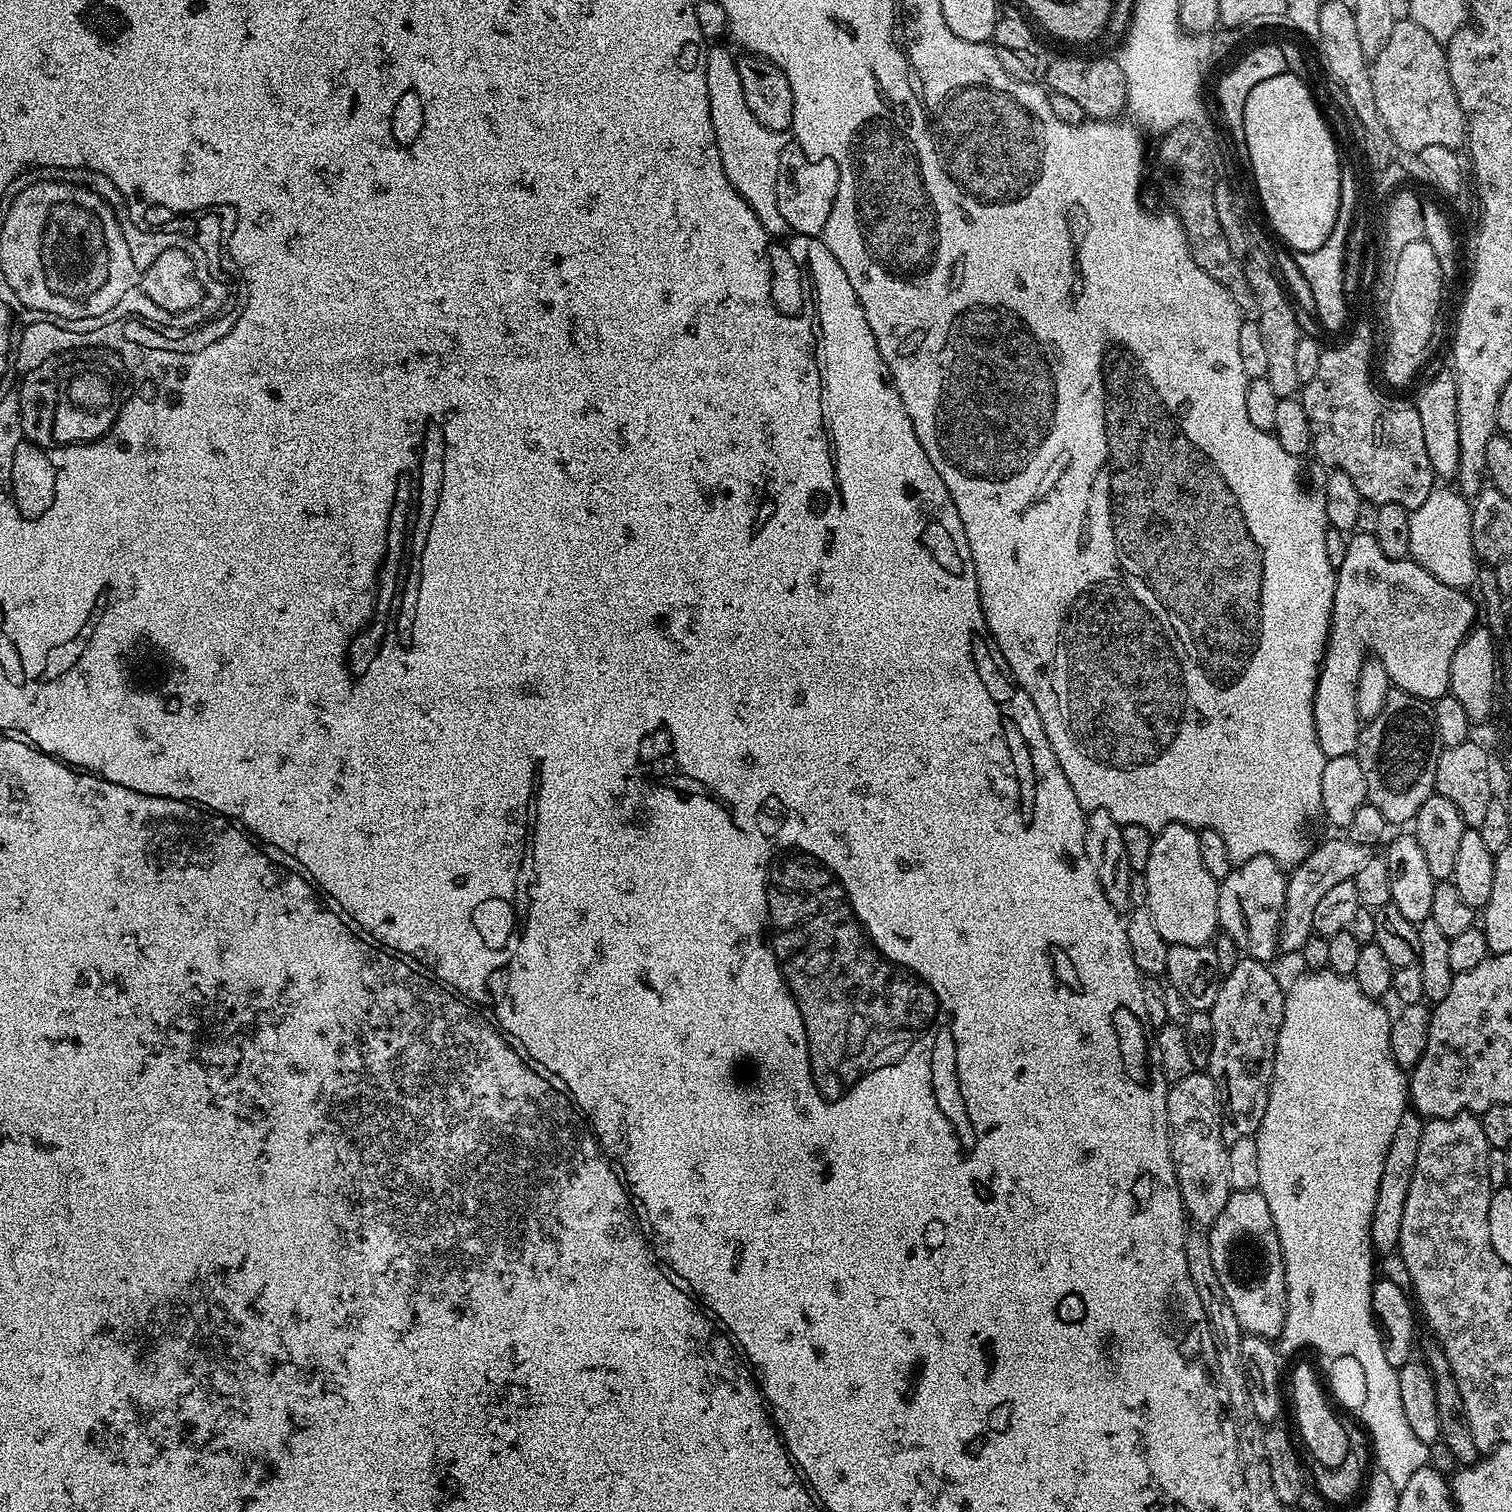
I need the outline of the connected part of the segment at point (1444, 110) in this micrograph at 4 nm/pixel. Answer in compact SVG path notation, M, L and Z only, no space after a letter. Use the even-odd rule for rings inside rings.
M1410 18L1397 19L1390 33L1390 38L1371 61L1374 100L1377 102L1381 122L1392 136L1395 147L1401 153L1420 153L1426 146L1446 146L1457 150L1466 144L1468 122L1464 119L1464 111L1458 102L1458 94L1454 94L1454 86L1450 82L1448 54L1445 45L1439 44L1422 26L1418 26Z

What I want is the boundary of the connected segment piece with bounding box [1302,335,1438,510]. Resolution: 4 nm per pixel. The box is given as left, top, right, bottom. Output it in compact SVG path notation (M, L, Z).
M1361 335L1350 344L1340 342L1337 348L1325 347L1314 378L1303 385L1302 403L1310 418L1312 435L1310 452L1325 464L1325 469L1350 474L1350 482L1358 486L1358 494L1365 501L1377 506L1397 504L1411 510L1426 502L1438 478L1432 473L1430 458L1426 454L1426 442L1422 438L1422 421L1418 421L1416 413L1405 407L1384 404L1368 389L1368 346L1367 338Z

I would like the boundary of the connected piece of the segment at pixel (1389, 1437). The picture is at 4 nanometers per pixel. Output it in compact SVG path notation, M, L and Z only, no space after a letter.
M1331 970L1305 971L1303 975L1293 982L1292 989L1290 987L1287 989L1284 998L1284 1017L1278 1034L1268 1105L1266 1114L1262 1118L1262 1126L1255 1134L1258 1146L1258 1182L1260 1183L1258 1191L1262 1194L1262 1198L1266 1198L1266 1206L1270 1206L1270 1214L1278 1230L1278 1242L1282 1246L1284 1269L1286 1270L1288 1305L1286 1306L1284 1329L1280 1332L1278 1344L1281 1344L1279 1347L1285 1353L1286 1351L1292 1352L1295 1348L1313 1348L1325 1360L1323 1375L1326 1377L1327 1387L1335 1403L1341 1409L1344 1407L1350 1415L1357 1416L1364 1423L1364 1428L1368 1431L1369 1438L1372 1439L1372 1448L1376 1451L1375 1467L1382 1474L1388 1475L1392 1485L1399 1490L1406 1486L1406 1482L1410 1482L1410 1478L1418 1470L1422 1470L1429 1463L1430 1448L1422 1442L1422 1438L1415 1436L1414 1430L1410 1430L1406 1422L1406 1414L1402 1411L1402 1397L1398 1395L1398 1369L1390 1366L1390 1362L1386 1362L1386 1354L1382 1350L1380 1341L1380 1329L1377 1328L1376 1321L1372 1319L1372 1285L1374 1283L1372 1215L1374 1214L1374 1202L1378 1198L1378 1181L1382 1179L1382 1162L1386 1162L1386 1150L1390 1150L1390 1142L1394 1142L1394 1134L1398 1130L1398 1122L1402 1119L1402 1114L1410 1108L1409 1077L1405 1069L1400 1068L1398 1062L1394 1062L1394 1054L1390 1050L1392 1016L1383 1008L1380 1000L1362 994L1362 990L1352 976L1339 976Z

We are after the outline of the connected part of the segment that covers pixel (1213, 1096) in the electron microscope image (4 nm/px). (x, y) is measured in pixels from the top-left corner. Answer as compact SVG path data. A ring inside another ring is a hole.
M1193 1070L1186 1078L1171 1081L1166 1114L1168 1141L1187 1219L1191 1223L1193 1220L1196 1226L1211 1226L1218 1214L1222 1214L1222 1206L1226 1206L1234 1189L1230 1186L1228 1144L1224 1140L1226 1124L1222 1119L1220 1095L1207 1071Z

